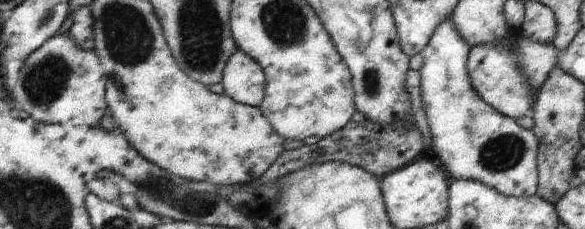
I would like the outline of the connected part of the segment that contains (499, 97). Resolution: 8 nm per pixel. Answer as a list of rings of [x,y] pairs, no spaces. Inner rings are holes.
[[[503,42],[473,46],[468,56],[467,70],[475,92],[492,109],[513,120],[531,114],[535,97],[528,77],[517,68],[512,47]]]

